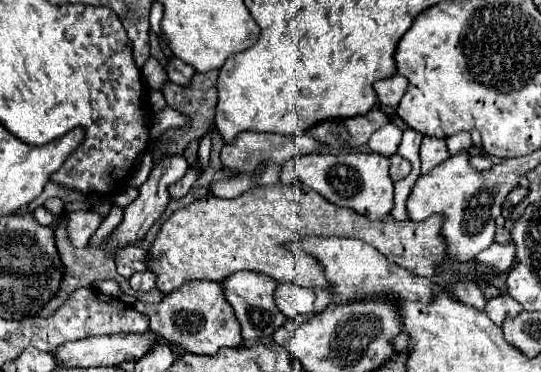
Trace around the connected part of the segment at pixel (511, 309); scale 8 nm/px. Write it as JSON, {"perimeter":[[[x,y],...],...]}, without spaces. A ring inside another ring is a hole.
{"perimeter":[[[501,293],[493,299],[489,299],[487,307],[485,307],[485,313],[489,315],[489,319],[495,325],[501,325],[505,321],[505,317],[515,317],[521,311],[523,311],[523,305],[519,301],[515,301],[509,293]]]}

